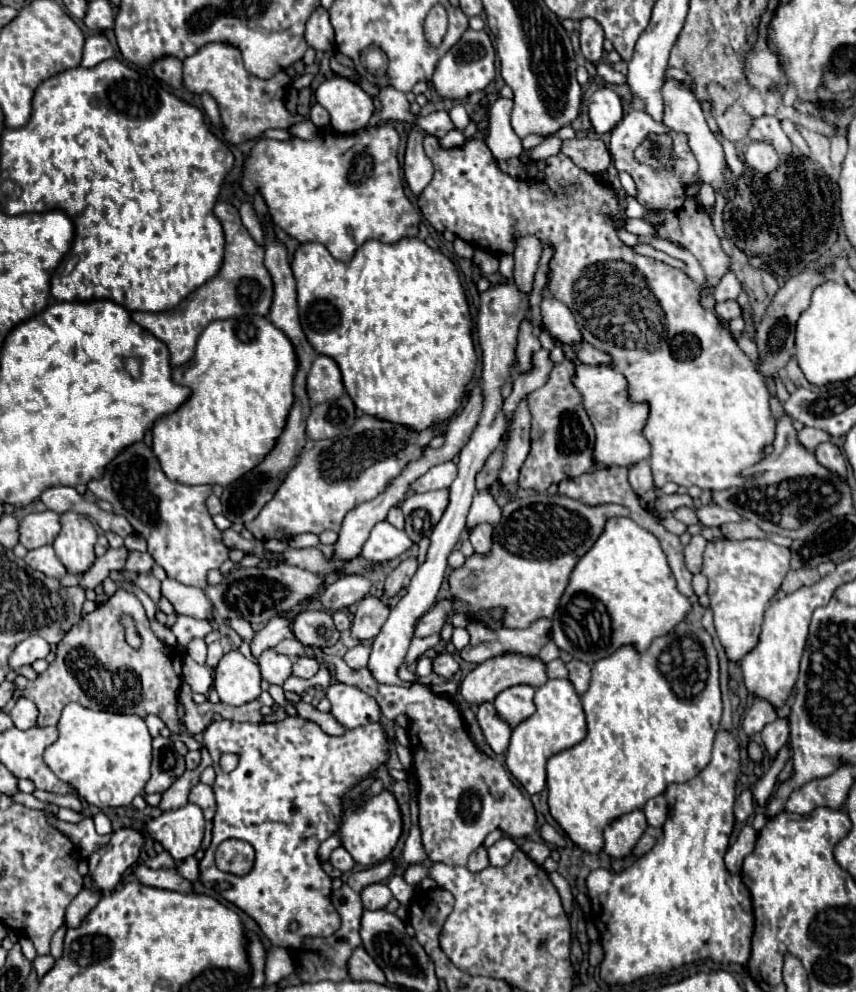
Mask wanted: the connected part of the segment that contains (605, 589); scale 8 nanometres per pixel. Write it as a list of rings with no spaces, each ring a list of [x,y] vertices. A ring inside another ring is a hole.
[[[615,517],[607,521],[603,535],[579,559],[577,567],[571,573],[569,585],[553,617],[553,641],[573,659],[593,665],[595,661],[613,655],[623,645],[633,645],[639,653],[643,653],[655,637],[673,631],[689,613],[691,603],[677,591],[675,577],[657,537],[633,523],[629,517]]]

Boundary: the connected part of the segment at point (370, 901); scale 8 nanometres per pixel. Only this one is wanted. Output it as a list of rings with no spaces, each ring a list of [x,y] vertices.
[[[373,883],[361,891],[361,901],[365,909],[385,909],[385,905],[393,899],[387,883]]]

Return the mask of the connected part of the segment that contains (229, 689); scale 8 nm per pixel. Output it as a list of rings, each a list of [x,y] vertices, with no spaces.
[[[239,649],[227,651],[215,671],[215,689],[223,703],[245,705],[259,697],[259,665],[247,659]]]

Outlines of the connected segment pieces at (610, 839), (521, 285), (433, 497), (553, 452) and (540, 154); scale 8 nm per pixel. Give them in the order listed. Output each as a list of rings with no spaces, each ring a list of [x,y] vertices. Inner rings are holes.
[[[633,811],[615,819],[603,831],[603,837],[605,837],[603,851],[615,859],[625,859],[633,851],[635,843],[639,841],[645,829],[647,829],[647,819],[643,811]]]
[[[527,235],[525,239],[517,241],[517,249],[513,253],[515,257],[515,277],[513,283],[517,289],[525,295],[531,295],[533,281],[537,273],[537,265],[541,259],[541,243],[539,239],[533,239],[533,235]]]
[[[447,489],[427,491],[427,493],[409,493],[407,499],[405,499],[403,505],[401,505],[401,509],[403,509],[403,513],[405,513],[405,533],[407,533],[415,543],[419,543],[421,537],[427,535],[429,527],[433,529],[433,527],[439,523],[441,515],[443,515],[443,511],[445,511],[445,507],[447,507],[447,503],[449,503],[449,491],[447,491]],[[415,511],[423,511],[423,513],[427,515],[427,519],[423,517],[425,523],[423,523],[421,531],[419,531],[419,529],[415,527],[415,523],[413,523],[413,513],[415,513]]]
[[[563,359],[553,367],[549,381],[527,395],[529,409],[533,415],[531,421],[531,451],[523,465],[523,489],[547,491],[549,485],[559,483],[569,477],[577,477],[583,473],[591,473],[595,469],[593,445],[595,431],[589,421],[587,411],[581,403],[581,393],[573,385],[575,363],[571,359]],[[563,419],[565,419],[565,435],[563,435]]]
[[[555,135],[553,137],[547,137],[539,147],[535,147],[531,151],[523,151],[521,161],[523,163],[529,163],[529,161],[535,161],[535,159],[547,159],[551,155],[557,155],[561,151],[561,143],[563,143],[563,139],[559,139]]]

